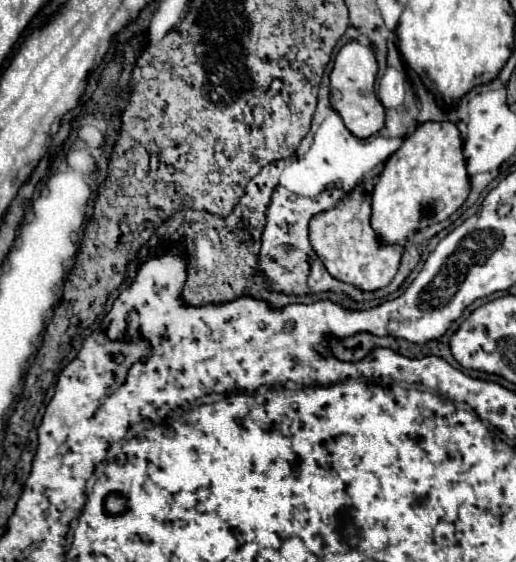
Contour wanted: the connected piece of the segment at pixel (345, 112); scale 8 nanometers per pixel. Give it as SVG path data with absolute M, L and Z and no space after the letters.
M348 42L334 58L334 66L330 72L330 104L356 138L374 136L384 128L384 106L378 102L374 92L376 72L378 64L370 46Z

